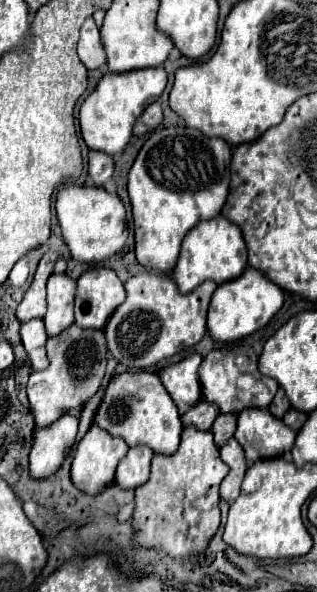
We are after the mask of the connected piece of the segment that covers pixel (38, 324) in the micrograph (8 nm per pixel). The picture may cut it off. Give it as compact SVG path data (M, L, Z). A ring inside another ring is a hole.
M32 319L28 323L22 323L20 327L20 335L22 335L22 345L30 357L30 363L32 363L32 371L40 371L48 365L48 359L46 359L46 331L44 331L44 323L42 319Z

